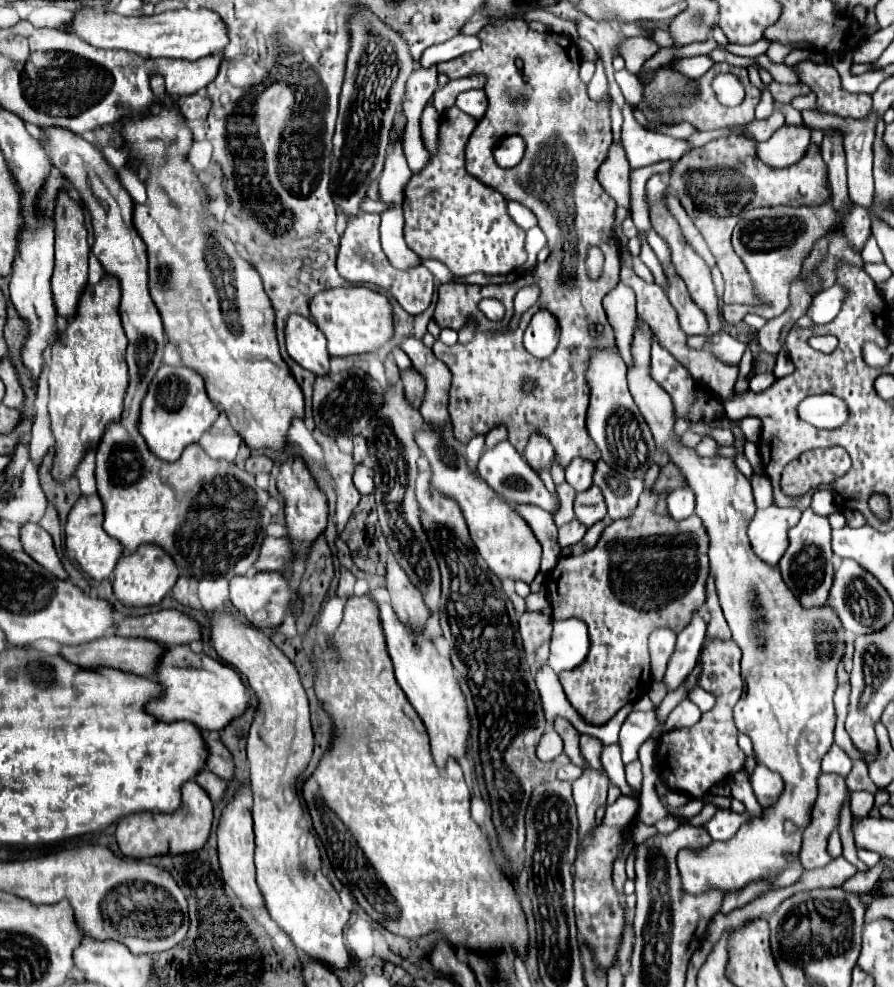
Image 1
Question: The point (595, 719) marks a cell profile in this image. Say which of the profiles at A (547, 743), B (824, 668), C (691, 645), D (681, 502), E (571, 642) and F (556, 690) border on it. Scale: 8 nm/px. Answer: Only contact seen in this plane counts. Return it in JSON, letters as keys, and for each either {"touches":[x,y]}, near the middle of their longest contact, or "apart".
{"A":"apart","B":{"touches":[708,540]},"C":{"touches":[689,622]},"D":{"touches":[670,515]},"E":{"touches":[588,640]},"F":{"touches":[571,703]}}

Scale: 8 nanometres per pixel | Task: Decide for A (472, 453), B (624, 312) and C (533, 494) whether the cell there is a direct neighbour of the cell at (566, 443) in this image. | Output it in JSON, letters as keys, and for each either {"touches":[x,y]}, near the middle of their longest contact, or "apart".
{"A":{"touches":[474,437]},"B":{"touches":[607,315]},"C":{"touches":[514,447]}}

